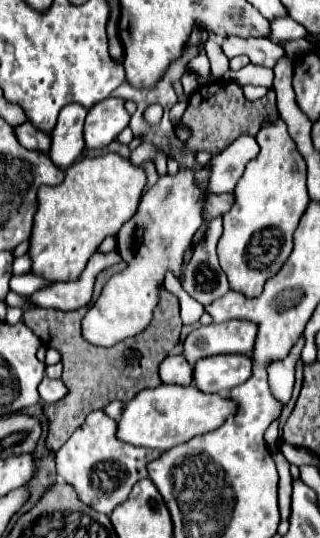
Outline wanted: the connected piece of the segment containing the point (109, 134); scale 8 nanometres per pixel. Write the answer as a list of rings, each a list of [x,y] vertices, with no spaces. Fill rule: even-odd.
[[[107,98],[93,106],[85,120],[85,148],[97,150],[113,142],[129,126],[123,98]]]

